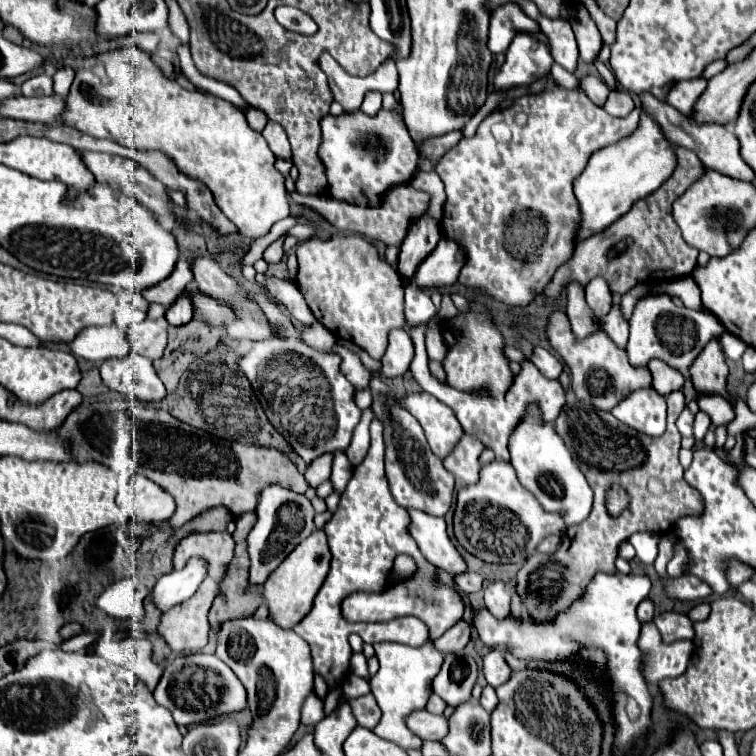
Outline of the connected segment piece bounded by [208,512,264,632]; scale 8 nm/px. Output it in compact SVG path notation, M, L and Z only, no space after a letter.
M250 512L250 514L242 514L240 518L236 518L236 530L234 530L234 542L236 542L236 550L234 550L234 558L230 562L230 568L228 568L228 574L226 578L222 580L220 584L220 592L210 608L210 614L208 614L208 620L210 620L210 626L212 630L216 632L224 622L232 620L232 618L248 618L256 612L256 608L264 602L262 598L262 586L256 586L252 588L248 584L248 566L250 566L250 560L248 560L248 552L246 552L246 536L248 532L252 530L252 526L256 524L256 514Z

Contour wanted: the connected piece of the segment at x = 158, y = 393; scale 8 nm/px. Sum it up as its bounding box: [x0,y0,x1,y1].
[100,352,166,402]

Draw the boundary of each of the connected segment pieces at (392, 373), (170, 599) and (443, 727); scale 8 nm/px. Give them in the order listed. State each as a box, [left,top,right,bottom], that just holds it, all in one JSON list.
[[382,330,414,378],[150,558,206,614],[406,710,448,740]]

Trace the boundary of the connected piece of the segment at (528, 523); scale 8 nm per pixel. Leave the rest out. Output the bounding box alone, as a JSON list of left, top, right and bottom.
[454,460,566,562]

